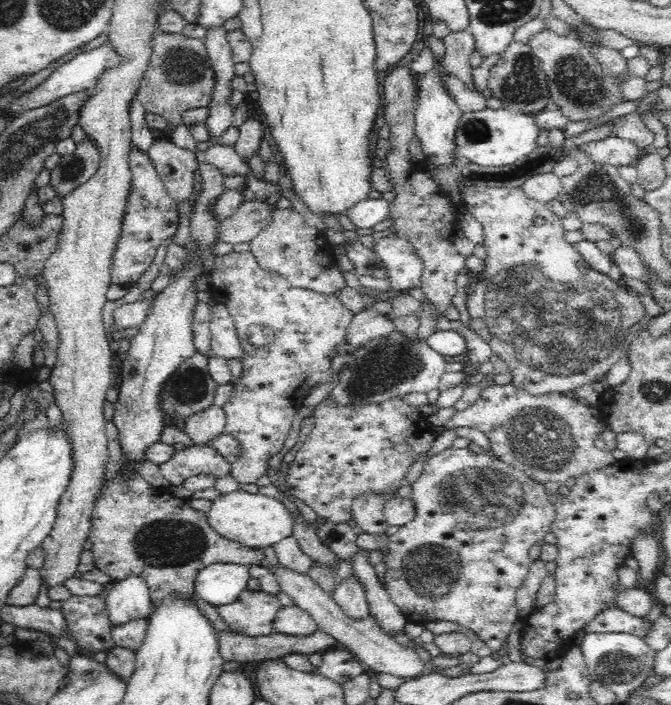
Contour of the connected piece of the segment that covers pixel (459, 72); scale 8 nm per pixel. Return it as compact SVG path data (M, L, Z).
M468 30L448 33L443 39L445 55L441 59L444 72L456 76L462 80L471 90L476 90L472 77L472 67L468 64L472 52L474 52L475 40Z

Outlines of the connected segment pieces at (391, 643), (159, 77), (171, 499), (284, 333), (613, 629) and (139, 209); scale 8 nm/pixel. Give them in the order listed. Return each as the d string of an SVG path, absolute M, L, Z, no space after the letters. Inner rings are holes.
M281 564L276 567L268 567L272 574L281 584L282 594L290 596L293 602L302 610L305 610L316 622L320 631L326 632L334 637L340 644L346 646L362 664L366 664L377 673L392 674L400 679L416 679L425 673L425 662L419 657L414 649L407 649L398 644L384 629L376 623L376 617L369 613L364 618L352 619L340 609L338 603L322 590L307 574L298 574L291 568L286 568Z
M158 28L152 43L150 63L135 97L147 113L154 112L164 117L168 123L165 129L169 137L174 128L183 123L181 116L186 110L204 108L210 104L214 88L214 69L204 39L186 37L181 32L164 32Z
M120 472L102 486L100 493L94 504L89 531L95 566L109 574L112 582L131 576L142 577L149 588L151 608L158 606L168 595L190 596L194 593L196 574L210 564L222 562L260 566L266 560L266 554L262 550L220 537L208 523L205 512L196 511L185 499L174 497L168 488L152 487L138 472L133 473L132 477Z
M225 248L215 252L214 264L209 272L211 286L218 290L222 304L232 315L237 335L244 349L241 360L243 369L237 382L232 383L232 396L222 407L227 416L225 433L230 434L241 447L240 456L231 464L231 476L238 484L254 484L267 472L268 461L284 447L294 418L310 392L316 386L337 379L338 372L332 369L332 359L336 348L346 344L346 330L352 322L354 313L340 303L332 294L320 294L307 288L294 288L288 279L276 272L260 267L252 251L235 252ZM252 324L264 325L274 332L274 342L256 346L246 336L247 328Z
M616 607L602 610L583 630L585 632L626 633L642 637L650 632L652 624L654 621L634 616Z
M132 144L129 163L130 197L126 200L123 229L114 248L110 266L111 283L127 288L146 272L156 256L156 250L162 249L167 243L166 240L178 230L178 201L168 193L150 157L146 152L133 148Z

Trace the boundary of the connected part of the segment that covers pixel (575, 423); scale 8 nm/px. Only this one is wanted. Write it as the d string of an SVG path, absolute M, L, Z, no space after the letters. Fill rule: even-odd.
M488 385L480 398L466 410L457 411L444 427L467 427L480 430L491 443L491 456L524 472L531 480L544 485L552 481L564 484L569 478L611 466L616 462L610 451L600 450L595 441L600 436L600 416L574 395L552 392L533 396L514 386Z

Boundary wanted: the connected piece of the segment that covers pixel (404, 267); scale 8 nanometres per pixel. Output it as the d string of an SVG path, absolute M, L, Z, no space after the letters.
M394 233L374 242L372 251L388 267L389 286L394 290L409 290L420 287L422 257L416 255L406 235Z

